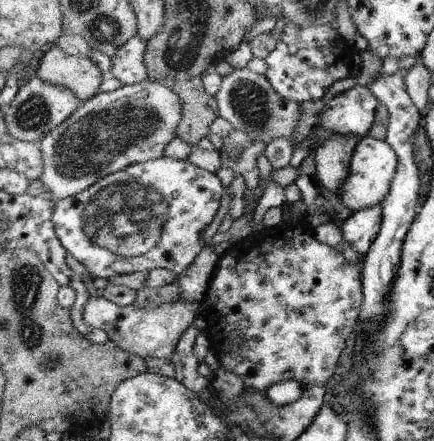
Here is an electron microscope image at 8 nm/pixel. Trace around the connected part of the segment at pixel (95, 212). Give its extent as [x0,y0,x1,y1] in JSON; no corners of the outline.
[53,156,224,278]

